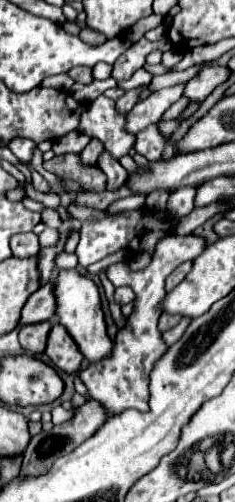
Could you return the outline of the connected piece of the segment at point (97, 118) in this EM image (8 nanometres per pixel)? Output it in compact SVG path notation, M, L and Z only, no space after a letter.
M85 113L81 115L79 131L97 137L105 151L117 161L127 155L135 143L135 137L125 131L125 117L117 113Z

